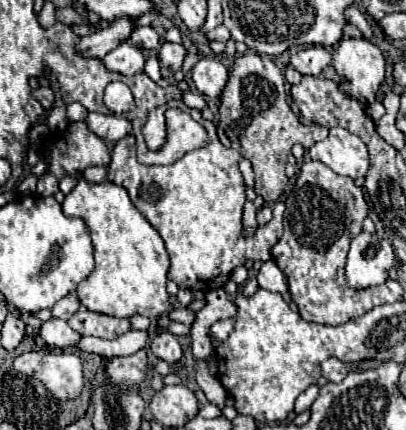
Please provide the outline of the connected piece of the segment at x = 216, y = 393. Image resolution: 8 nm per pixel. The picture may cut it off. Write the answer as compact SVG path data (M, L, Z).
M207 360L207 362L197 362L197 366L195 366L195 370L197 370L195 382L197 382L199 388L205 392L207 400L209 400L211 404L215 404L219 410L223 410L227 390L221 386L221 382L219 382L217 378L211 378L207 366L209 366L209 360Z

